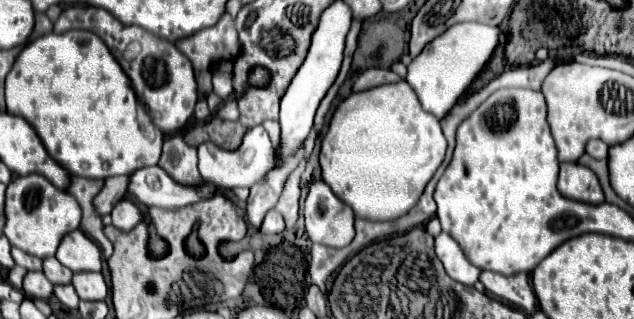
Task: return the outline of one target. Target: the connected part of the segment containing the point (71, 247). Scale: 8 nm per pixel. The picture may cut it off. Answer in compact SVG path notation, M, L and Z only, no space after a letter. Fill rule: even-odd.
M82 230L64 236L64 242L60 242L56 258L74 274L102 272L100 248L96 248L96 244L92 244L92 240L88 240L88 236Z

